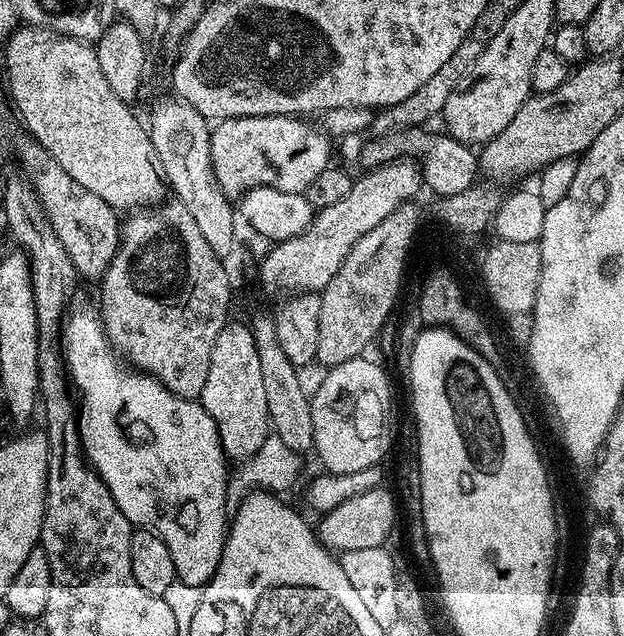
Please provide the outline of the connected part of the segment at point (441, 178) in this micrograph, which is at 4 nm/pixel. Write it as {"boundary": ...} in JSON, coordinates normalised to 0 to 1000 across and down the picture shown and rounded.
{"boundary":[[[678,200],[649,201],[639,211],[615,211],[609,220],[596,220],[577,239],[577,252],[583,261],[604,261],[619,258],[625,252],[643,247],[659,248],[670,255],[678,288],[686,289],[700,302],[700,310],[710,311],[740,305],[740,299],[756,294],[766,283],[766,245],[752,228],[734,223],[716,211],[691,214],[679,208]]]}

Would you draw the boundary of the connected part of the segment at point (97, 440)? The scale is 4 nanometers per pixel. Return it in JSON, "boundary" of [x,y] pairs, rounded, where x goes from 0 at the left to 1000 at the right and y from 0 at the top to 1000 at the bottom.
{"boundary":[[[149,483],[151,486],[119,484],[107,492],[99,509],[99,558],[107,590],[112,593],[120,615],[122,610],[128,615],[128,629],[125,623],[125,671],[128,675],[128,701],[135,708],[135,720],[159,745],[163,758],[170,758],[189,802],[196,802],[196,808],[202,808],[208,822],[218,830],[234,830],[239,836],[253,840],[253,846],[260,846],[260,852],[266,852],[266,865],[272,865],[272,879],[279,884],[284,914],[298,921],[325,926],[327,920],[338,915],[349,896],[349,884],[359,869],[359,844],[362,841],[359,799],[362,800],[362,756],[367,753],[369,741],[365,742],[364,733],[367,734],[367,731],[362,728],[362,719],[356,708],[356,695],[349,689],[349,670],[343,664],[343,657],[337,657],[337,651],[330,651],[330,645],[319,632],[285,626],[279,619],[272,619],[272,613],[266,613],[266,607],[255,604],[247,591],[236,591],[234,586],[207,577],[175,538],[173,525],[167,519],[162,492],[152,483]]]}

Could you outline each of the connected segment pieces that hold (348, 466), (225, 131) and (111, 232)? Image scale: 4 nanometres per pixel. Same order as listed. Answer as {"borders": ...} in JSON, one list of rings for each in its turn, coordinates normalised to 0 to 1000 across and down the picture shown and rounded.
{"borders":[[[[572,563],[561,569],[548,569],[542,575],[524,580],[518,588],[519,599],[500,616],[497,627],[502,651],[503,715],[519,728],[519,742],[532,742],[538,748],[567,745],[567,739],[587,739],[587,733],[599,733],[614,725],[622,703],[631,698],[631,667],[628,673],[628,610],[622,605],[622,591],[591,563]]],[[[389,182],[351,190],[337,208],[337,248],[361,308],[383,311],[413,292],[492,303],[497,286],[529,261],[534,222],[524,208],[490,190],[471,182]]],[[[34,211],[26,220],[26,239],[32,244],[37,275],[50,286],[61,305],[64,321],[71,327],[74,343],[80,343],[80,355],[87,355],[87,368],[93,368],[93,381],[106,387],[106,399],[112,399],[112,412],[119,412],[123,429],[130,436],[165,436],[178,418],[192,390],[192,360],[196,346],[188,329],[179,327],[157,305],[144,305],[131,286],[119,286],[83,244],[50,214]]]]}

